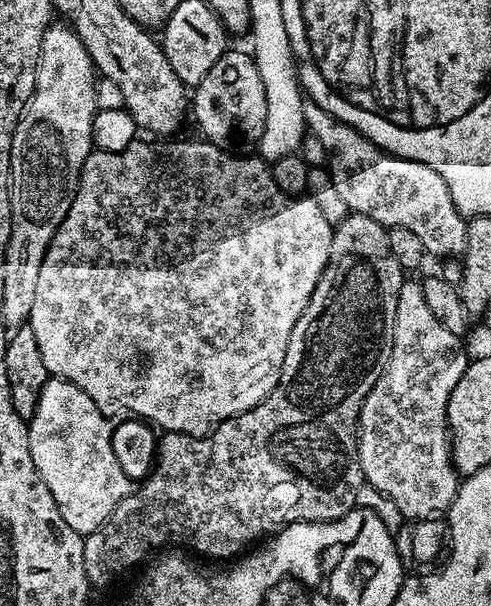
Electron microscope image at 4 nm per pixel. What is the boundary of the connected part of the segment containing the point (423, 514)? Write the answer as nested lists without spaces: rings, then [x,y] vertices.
[[[413,277],[406,278],[399,289],[399,305],[395,305],[391,357],[379,381],[367,393],[357,418],[357,448],[364,482],[393,501],[405,521],[444,516],[457,496],[459,476],[453,467],[447,405],[455,385],[459,385],[459,377],[463,377],[471,362],[461,342],[462,336],[448,331],[432,315],[420,282]]]

